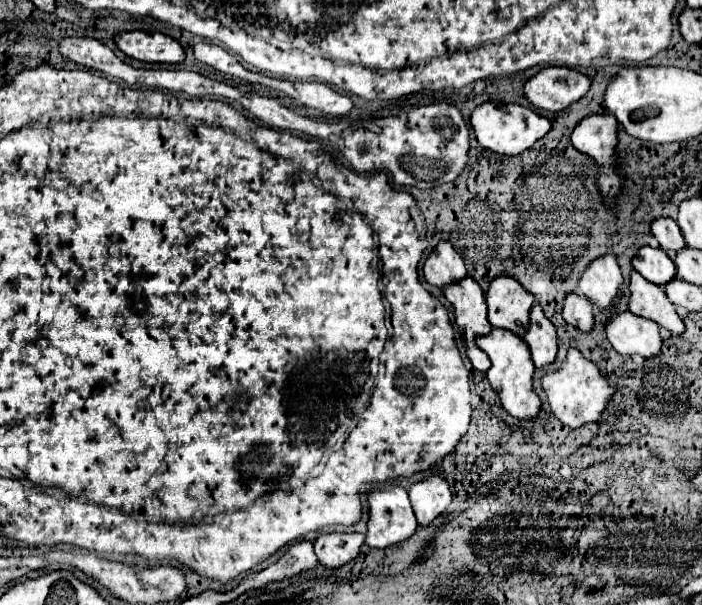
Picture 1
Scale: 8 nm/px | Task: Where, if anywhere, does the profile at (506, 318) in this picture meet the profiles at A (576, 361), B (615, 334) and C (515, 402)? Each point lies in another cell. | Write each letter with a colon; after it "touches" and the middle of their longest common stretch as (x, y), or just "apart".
A: apart
B: apart
C: touches (507, 331)

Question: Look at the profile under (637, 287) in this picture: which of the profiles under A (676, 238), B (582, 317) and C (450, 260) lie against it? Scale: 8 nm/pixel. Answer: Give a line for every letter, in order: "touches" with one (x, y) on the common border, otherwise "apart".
A: apart
B: apart
C: apart

